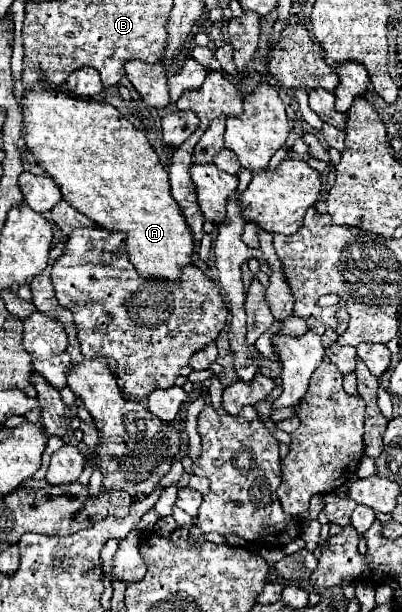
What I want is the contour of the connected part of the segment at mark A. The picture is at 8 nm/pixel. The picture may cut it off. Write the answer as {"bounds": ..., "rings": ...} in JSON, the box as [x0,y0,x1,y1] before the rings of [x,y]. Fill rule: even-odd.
{"bounds":[23,84,197,282],"rings":[[[37,84],[33,92],[23,96],[23,138],[35,160],[49,172],[63,192],[63,198],[69,204],[89,216],[95,224],[105,230],[121,230],[127,234],[125,244],[131,264],[143,276],[157,276],[169,282],[179,280],[181,270],[193,262],[197,252],[193,232],[185,222],[181,208],[169,192],[167,168],[161,166],[159,156],[151,148],[149,140],[141,130],[137,130],[127,118],[119,114],[117,108],[105,102],[83,102],[75,100],[69,94],[63,94],[59,88],[47,88]]]}

